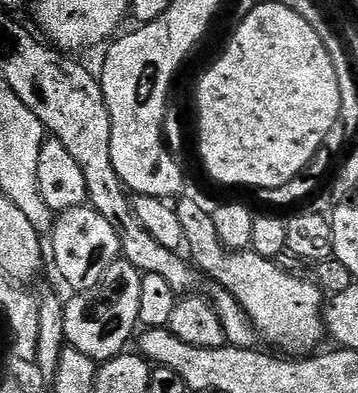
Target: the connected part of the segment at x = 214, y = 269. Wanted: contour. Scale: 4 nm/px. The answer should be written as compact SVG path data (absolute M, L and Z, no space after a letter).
M183 197L175 202L174 208L182 223L184 245L192 252L190 257L195 268L203 276L205 273L212 277L208 279L230 291L230 295L238 299L242 311L246 311L257 334L263 340L265 337L273 345L273 350L284 355L315 354L321 348L320 340L325 340L326 337L322 312L326 301L320 288L311 280L303 281L302 278L279 269L273 258L251 251L229 251L216 234L212 213L204 210L194 198Z

